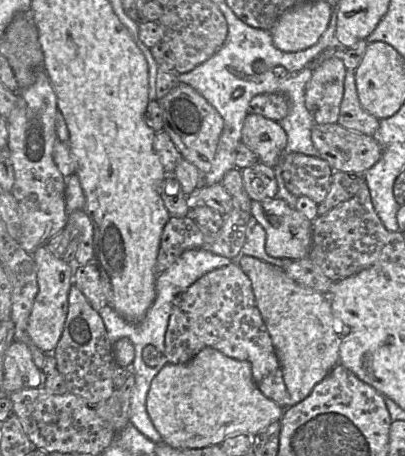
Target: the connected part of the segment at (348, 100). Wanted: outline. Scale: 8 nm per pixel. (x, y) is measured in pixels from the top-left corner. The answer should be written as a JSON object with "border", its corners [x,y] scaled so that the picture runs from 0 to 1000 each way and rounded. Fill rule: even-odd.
{"border":[[[854,151],[849,202],[832,272],[919,300],[938,272],[936,261],[894,237],[877,184],[877,156],[864,151]]]}

